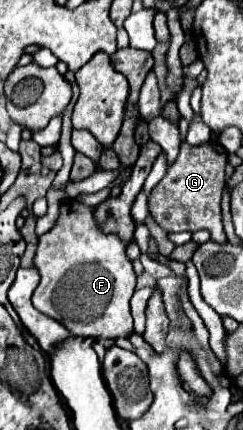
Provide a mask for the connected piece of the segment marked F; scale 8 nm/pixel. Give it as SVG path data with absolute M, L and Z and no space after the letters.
M64 200L60 214L44 236L34 256L34 268L40 274L40 284L32 294L32 304L46 316L64 324L72 336L84 338L84 346L110 340L107 349L118 338L132 334L130 298L136 286L132 262L126 256L126 244L116 234L104 234L94 218L94 208Z

